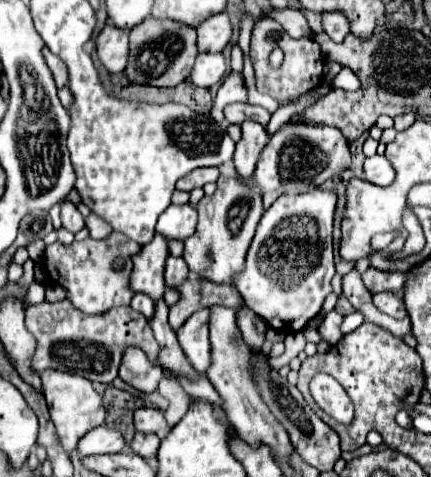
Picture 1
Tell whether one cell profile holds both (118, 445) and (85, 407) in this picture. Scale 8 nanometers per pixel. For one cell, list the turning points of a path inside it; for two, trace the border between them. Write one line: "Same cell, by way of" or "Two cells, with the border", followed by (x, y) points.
Two cells, with the border (76, 451), (81, 436), (86, 435), (92, 429), (105, 426)

